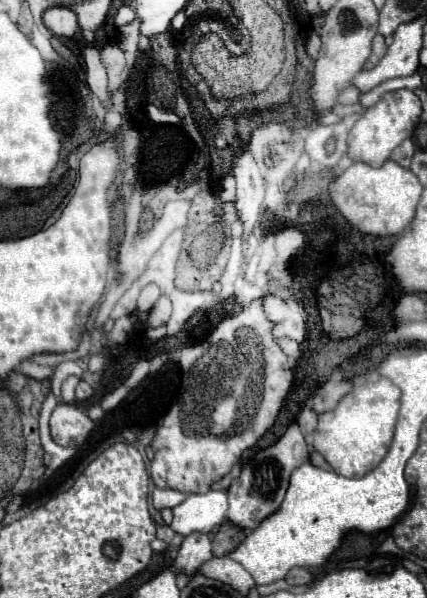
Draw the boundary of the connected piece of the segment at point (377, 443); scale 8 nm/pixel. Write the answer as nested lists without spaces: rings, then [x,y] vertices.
[[[389,379],[357,385],[339,401],[333,411],[319,415],[319,425],[313,433],[313,447],[325,457],[337,475],[363,477],[387,455],[395,433],[399,405],[401,391]]]

